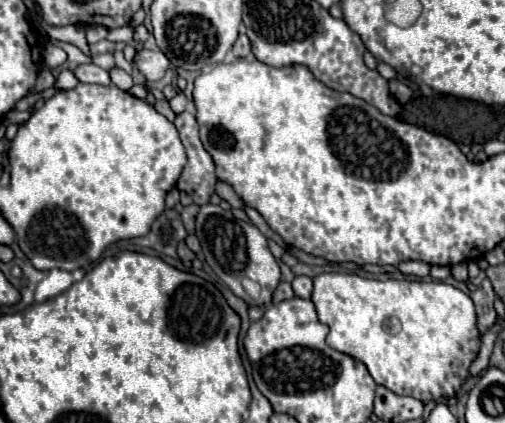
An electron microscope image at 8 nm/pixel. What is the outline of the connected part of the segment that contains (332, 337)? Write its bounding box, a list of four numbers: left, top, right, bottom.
[312,273,480,403]

